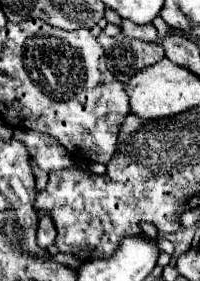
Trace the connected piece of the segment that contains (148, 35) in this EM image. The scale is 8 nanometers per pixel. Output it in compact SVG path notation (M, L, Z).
M122 20L122 34L138 38L138 40L158 42L158 32L154 24L132 24L130 20Z

